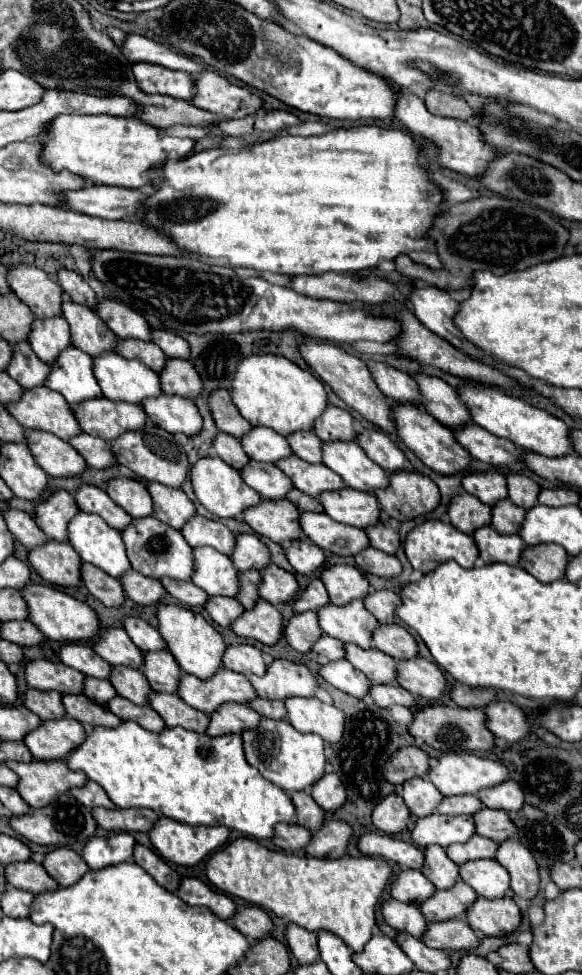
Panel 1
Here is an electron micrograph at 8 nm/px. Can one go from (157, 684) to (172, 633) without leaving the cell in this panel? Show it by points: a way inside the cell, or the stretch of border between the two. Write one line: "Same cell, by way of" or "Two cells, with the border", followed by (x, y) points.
Two cells, with the border (168, 650), (169, 652), (171, 652), (171, 654), (173, 654), (174, 659), (177, 660), (179, 666), (181, 666), (181, 668), (184, 670), (184, 673)

